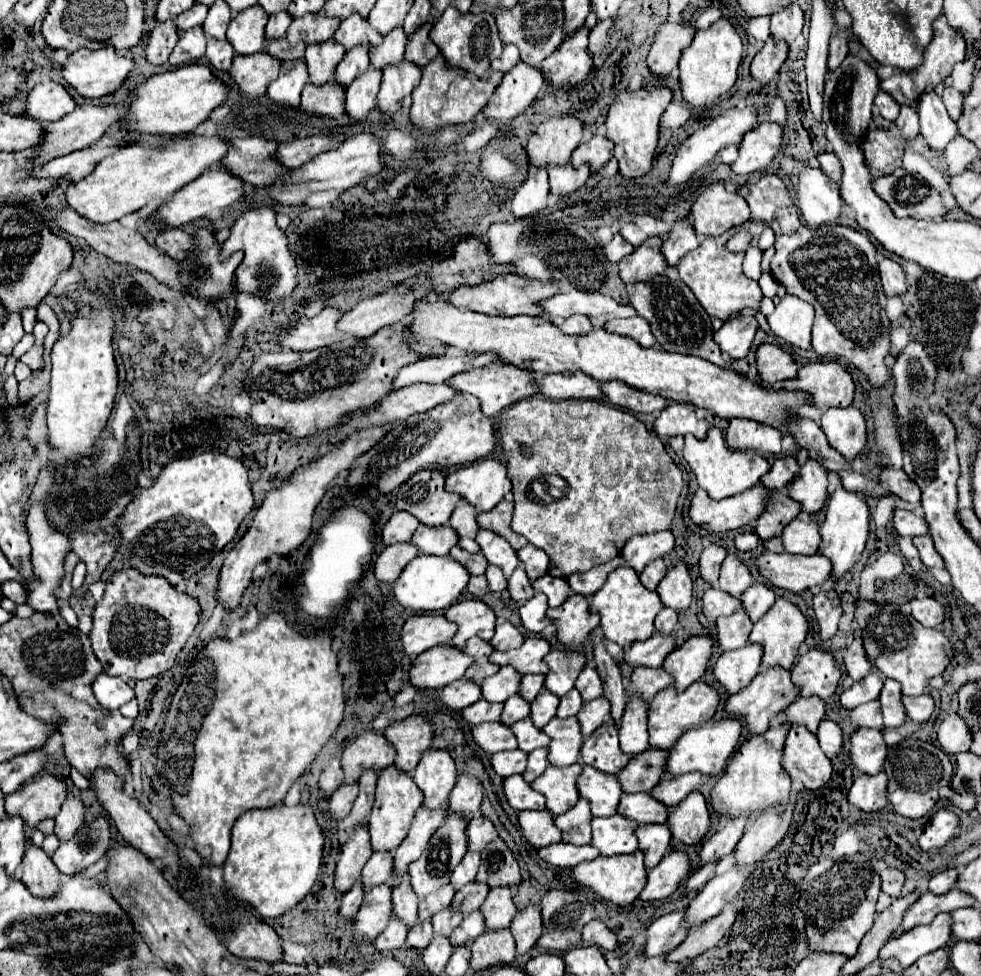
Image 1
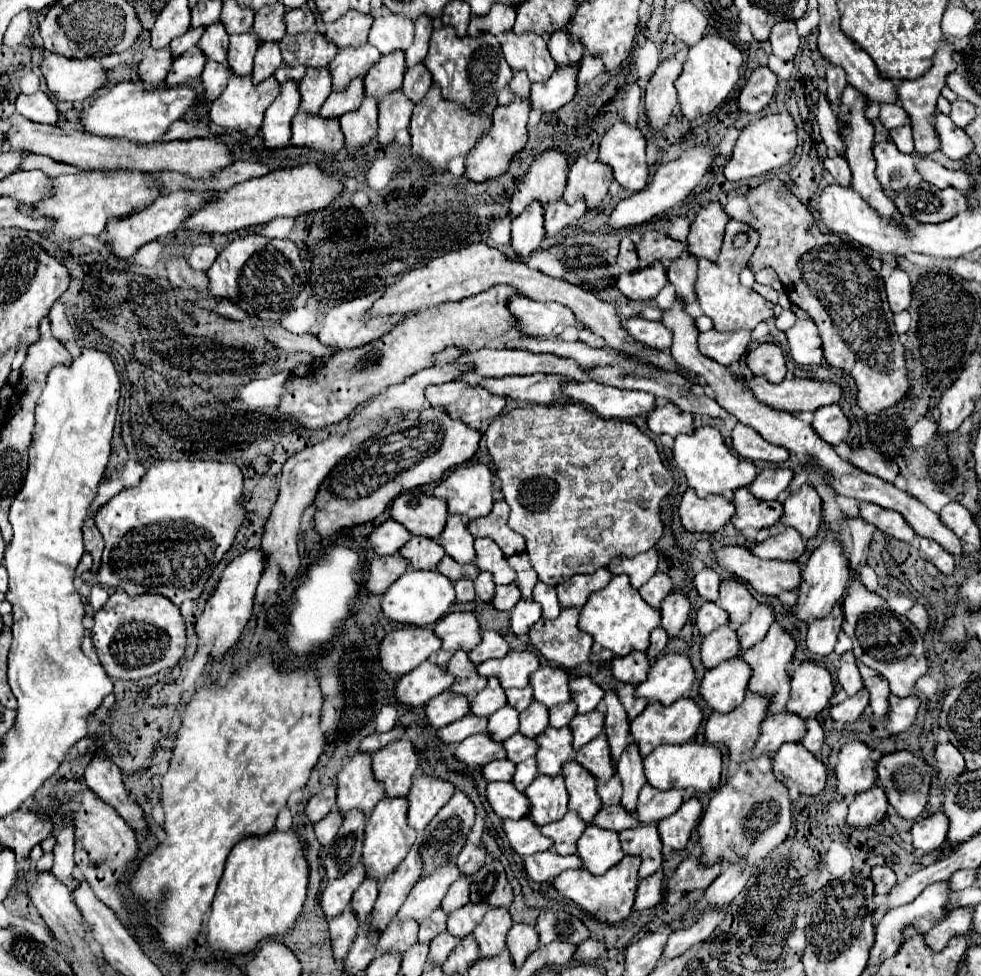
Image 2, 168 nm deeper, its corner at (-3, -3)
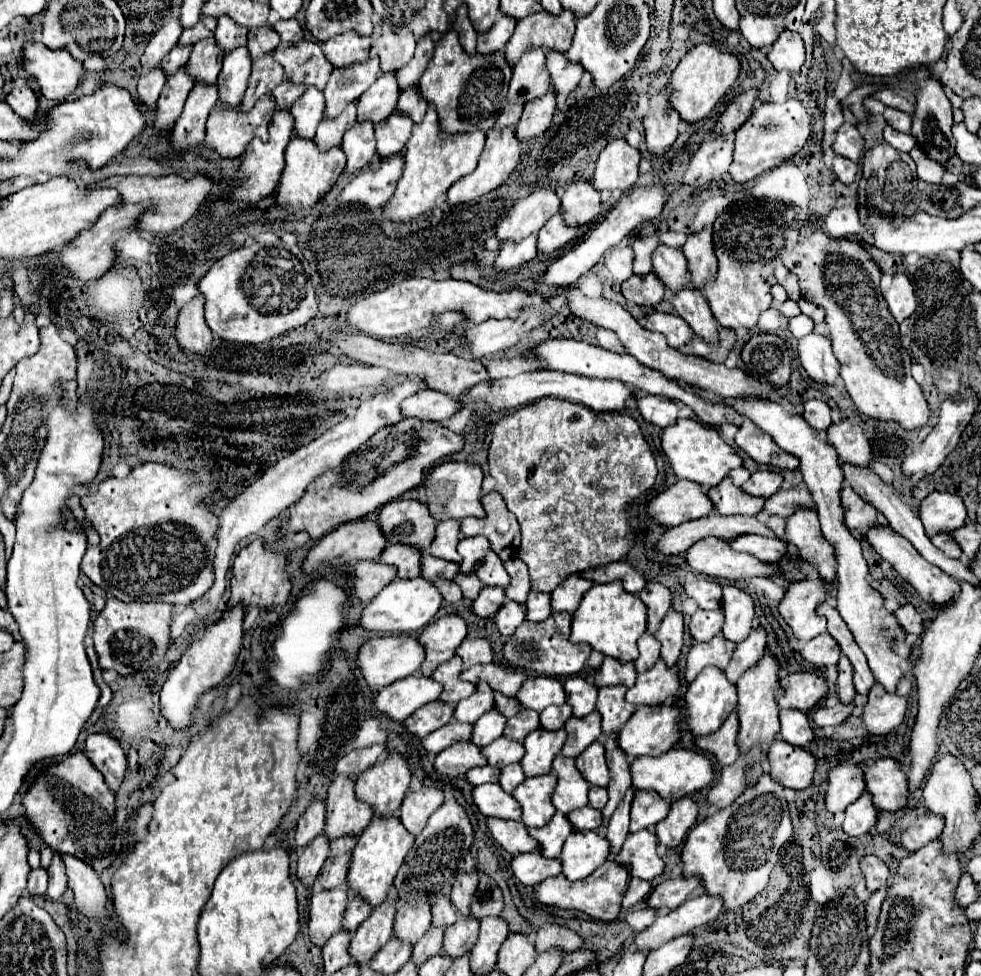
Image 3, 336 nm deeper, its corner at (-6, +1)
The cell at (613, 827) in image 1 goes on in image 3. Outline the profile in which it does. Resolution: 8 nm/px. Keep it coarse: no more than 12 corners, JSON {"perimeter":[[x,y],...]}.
{"perimeter":[[572,832],[558,860],[566,880],[590,876],[610,844],[596,832]]}

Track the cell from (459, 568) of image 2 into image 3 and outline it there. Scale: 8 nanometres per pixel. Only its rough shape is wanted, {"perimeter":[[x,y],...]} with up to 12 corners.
{"perimeter":[[422,556],[422,578],[452,580],[458,564]]}

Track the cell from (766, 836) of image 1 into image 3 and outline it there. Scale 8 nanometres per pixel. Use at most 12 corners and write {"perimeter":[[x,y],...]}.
{"perimeter":[[692,896],[636,936],[640,952],[706,926],[722,912],[720,898]]}

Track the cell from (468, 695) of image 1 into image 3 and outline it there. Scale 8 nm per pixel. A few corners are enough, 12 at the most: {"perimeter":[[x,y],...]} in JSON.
{"perimeter":[[436,700],[404,720],[408,734],[422,740],[448,724],[452,706]]}

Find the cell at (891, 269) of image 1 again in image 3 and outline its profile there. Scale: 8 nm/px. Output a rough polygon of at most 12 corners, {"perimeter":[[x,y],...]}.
{"perimeter":[[896,274],[884,294],[890,314],[900,324],[916,310],[910,280]]}

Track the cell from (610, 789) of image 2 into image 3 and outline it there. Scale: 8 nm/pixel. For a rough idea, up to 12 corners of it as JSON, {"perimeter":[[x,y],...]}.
{"perimeter":[[592,786],[588,806],[602,810],[608,802],[606,788]]}

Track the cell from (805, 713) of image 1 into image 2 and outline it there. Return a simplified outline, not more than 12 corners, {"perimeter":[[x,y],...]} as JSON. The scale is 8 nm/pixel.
{"perimeter":[[787,710],[769,714],[753,756],[775,754],[805,734],[805,720]]}

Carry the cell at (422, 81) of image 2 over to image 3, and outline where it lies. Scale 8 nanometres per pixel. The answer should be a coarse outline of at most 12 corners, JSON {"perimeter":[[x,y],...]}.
{"perimeter":[[416,88],[398,96],[398,112],[414,124],[426,114],[426,100]]}

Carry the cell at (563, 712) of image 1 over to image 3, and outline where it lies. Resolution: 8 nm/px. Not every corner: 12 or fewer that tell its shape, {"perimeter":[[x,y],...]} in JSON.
{"perimeter":[[568,704],[540,712],[540,728],[558,730],[572,716]]}

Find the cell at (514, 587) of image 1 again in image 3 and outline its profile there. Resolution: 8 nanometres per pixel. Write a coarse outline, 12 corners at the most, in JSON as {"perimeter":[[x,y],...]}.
{"perimeter":[[484,586],[472,602],[478,618],[490,618],[504,602],[504,590]]}

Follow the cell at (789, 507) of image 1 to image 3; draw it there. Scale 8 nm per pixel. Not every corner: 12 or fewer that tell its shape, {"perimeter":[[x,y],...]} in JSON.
{"perimeter":[[730,478],[708,490],[722,516],[756,516],[762,498],[744,494]]}

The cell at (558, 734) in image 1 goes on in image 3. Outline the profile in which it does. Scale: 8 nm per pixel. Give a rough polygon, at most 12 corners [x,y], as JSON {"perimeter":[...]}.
{"perimeter":[[538,728],[522,742],[526,776],[548,774],[566,742],[564,728]]}

